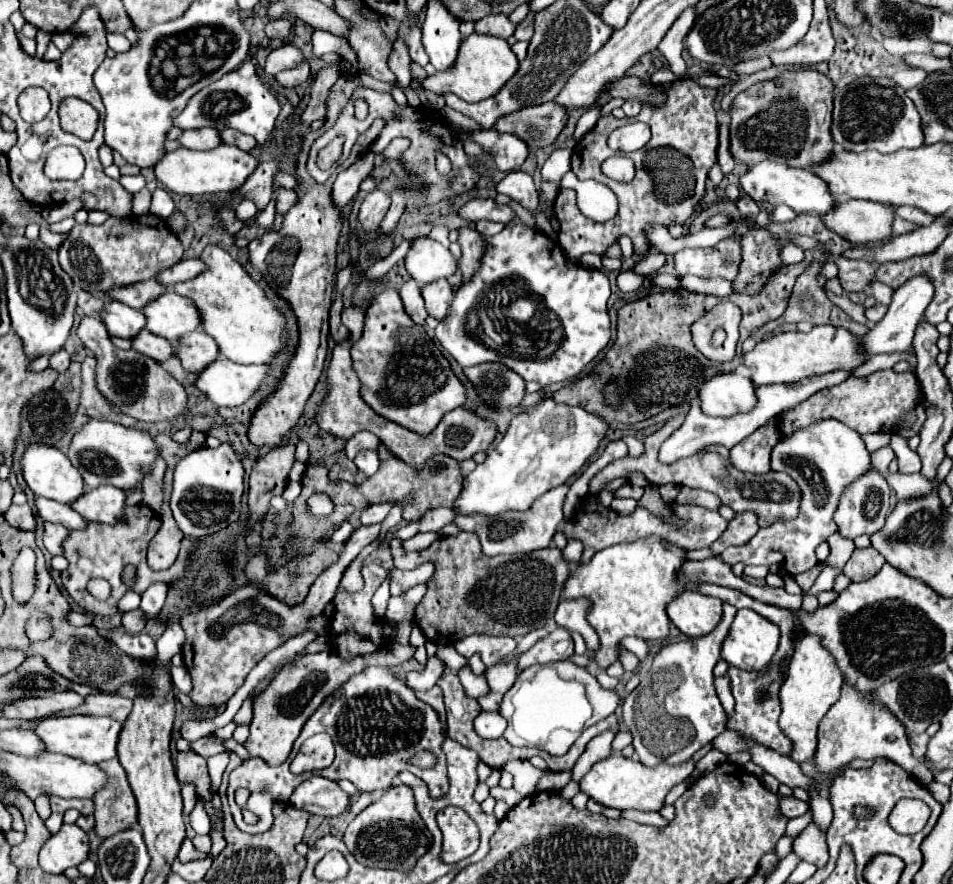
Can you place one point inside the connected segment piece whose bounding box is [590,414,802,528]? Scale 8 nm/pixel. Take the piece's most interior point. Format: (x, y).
(774, 496)

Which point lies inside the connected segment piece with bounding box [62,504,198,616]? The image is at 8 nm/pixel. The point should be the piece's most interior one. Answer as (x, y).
(99, 551)

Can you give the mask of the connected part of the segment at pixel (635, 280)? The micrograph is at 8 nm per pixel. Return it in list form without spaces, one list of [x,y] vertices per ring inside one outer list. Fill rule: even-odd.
[[[631,270],[621,271],[617,277],[617,286],[623,293],[635,292],[643,284],[645,277]]]

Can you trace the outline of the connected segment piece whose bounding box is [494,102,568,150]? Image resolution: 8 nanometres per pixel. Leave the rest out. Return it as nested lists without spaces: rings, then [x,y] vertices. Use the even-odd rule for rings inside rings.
[[[548,102],[500,116],[494,128],[498,132],[518,134],[518,138],[526,138],[526,142],[530,142],[530,150],[538,150],[556,140],[560,130],[566,126],[566,120],[566,110],[562,110],[562,106],[554,106],[554,102]]]

